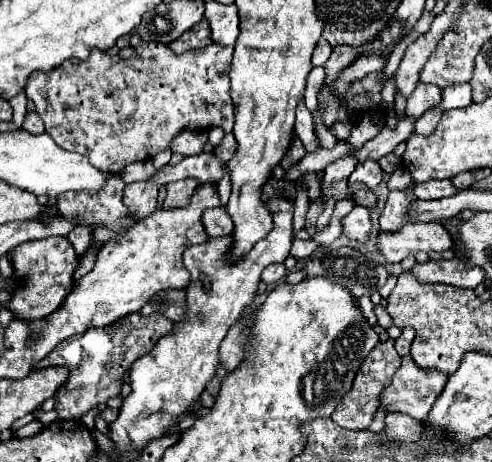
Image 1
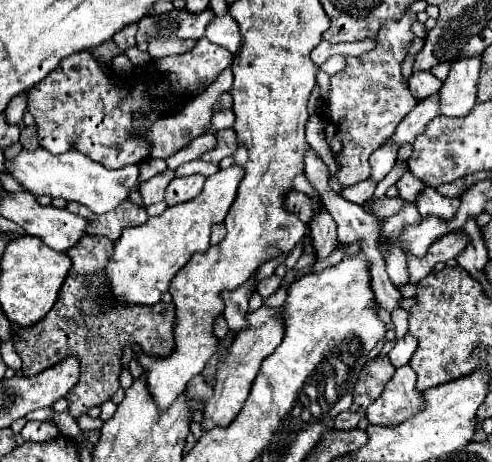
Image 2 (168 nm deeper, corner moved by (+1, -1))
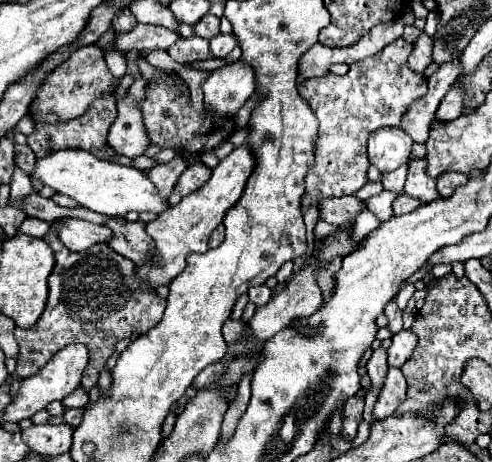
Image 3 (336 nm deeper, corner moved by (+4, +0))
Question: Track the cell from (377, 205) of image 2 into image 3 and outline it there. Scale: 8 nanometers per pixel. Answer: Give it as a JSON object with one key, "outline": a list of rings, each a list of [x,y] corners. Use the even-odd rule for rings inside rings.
{"outline":[[[401,194],[401,196],[393,202],[393,214],[395,214],[395,216],[409,214],[409,212],[413,212],[413,210],[419,208],[419,206],[421,206],[421,202],[417,202],[415,198],[411,198],[411,196],[407,196],[407,194]]]}

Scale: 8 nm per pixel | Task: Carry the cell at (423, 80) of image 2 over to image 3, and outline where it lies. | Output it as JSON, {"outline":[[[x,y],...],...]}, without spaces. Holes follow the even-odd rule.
{"outline":[[[421,34],[413,44],[413,52],[409,56],[409,68],[413,72],[425,76],[425,68],[431,64],[431,48],[433,48],[433,38],[429,38],[427,34]]]}

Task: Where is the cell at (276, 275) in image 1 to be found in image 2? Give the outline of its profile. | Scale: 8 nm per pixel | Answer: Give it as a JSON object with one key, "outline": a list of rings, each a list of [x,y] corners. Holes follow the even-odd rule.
{"outline":[[[272,275],[272,277],[264,279],[264,281],[256,287],[256,291],[260,293],[260,297],[262,297],[262,299],[268,299],[270,295],[274,295],[274,293],[276,293],[276,289],[280,287],[280,283],[282,283],[282,279],[280,279],[280,277],[276,277],[276,275]]]}

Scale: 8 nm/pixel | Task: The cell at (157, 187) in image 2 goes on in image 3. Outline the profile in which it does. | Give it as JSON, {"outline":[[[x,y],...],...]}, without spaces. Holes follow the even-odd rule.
{"outline":[[[175,156],[171,162],[167,162],[167,164],[157,164],[155,168],[151,168],[151,170],[147,172],[147,176],[149,176],[149,180],[157,186],[159,194],[161,194],[163,198],[167,198],[167,196],[171,194],[175,182],[177,182],[177,178],[179,178],[179,174],[181,174],[185,168],[187,168],[187,162],[185,162],[181,156]]]}

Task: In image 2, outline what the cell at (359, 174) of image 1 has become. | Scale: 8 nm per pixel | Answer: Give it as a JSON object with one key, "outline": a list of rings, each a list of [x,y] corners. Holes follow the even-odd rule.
{"outline":[[[388,139],[382,147],[378,147],[378,149],[370,155],[370,167],[372,167],[370,179],[374,179],[374,181],[378,183],[378,181],[382,181],[382,179],[392,171],[392,167],[396,165],[398,149],[400,149],[400,145],[398,145],[396,141]]]}

